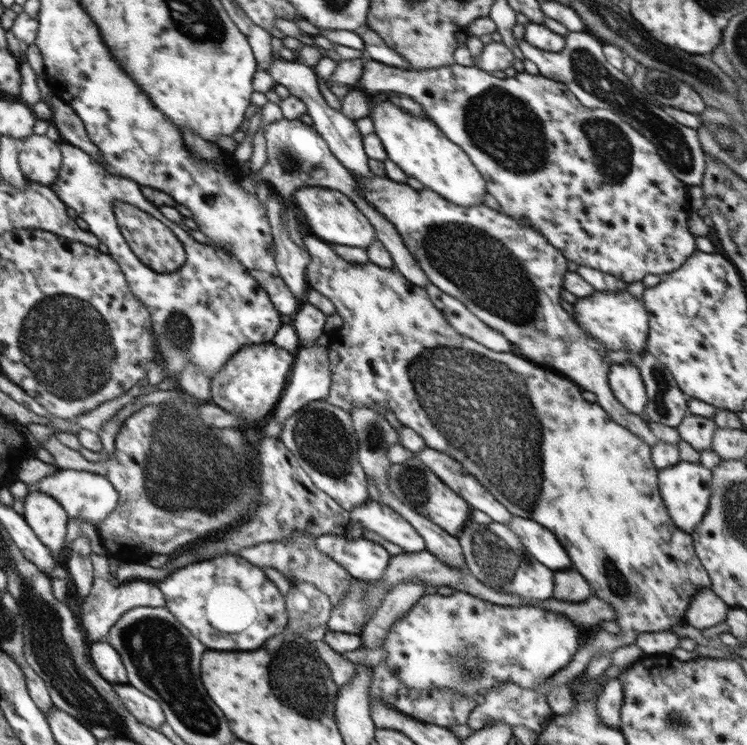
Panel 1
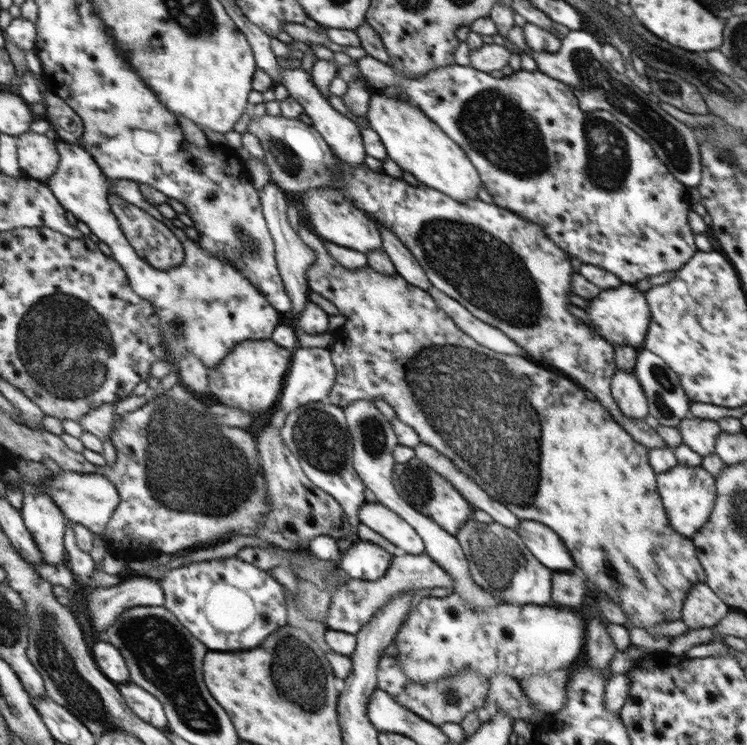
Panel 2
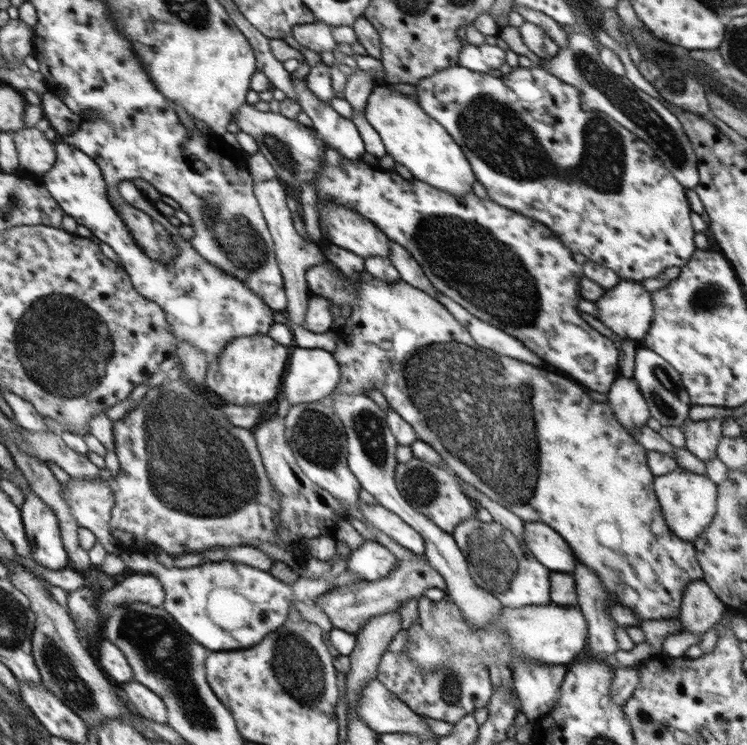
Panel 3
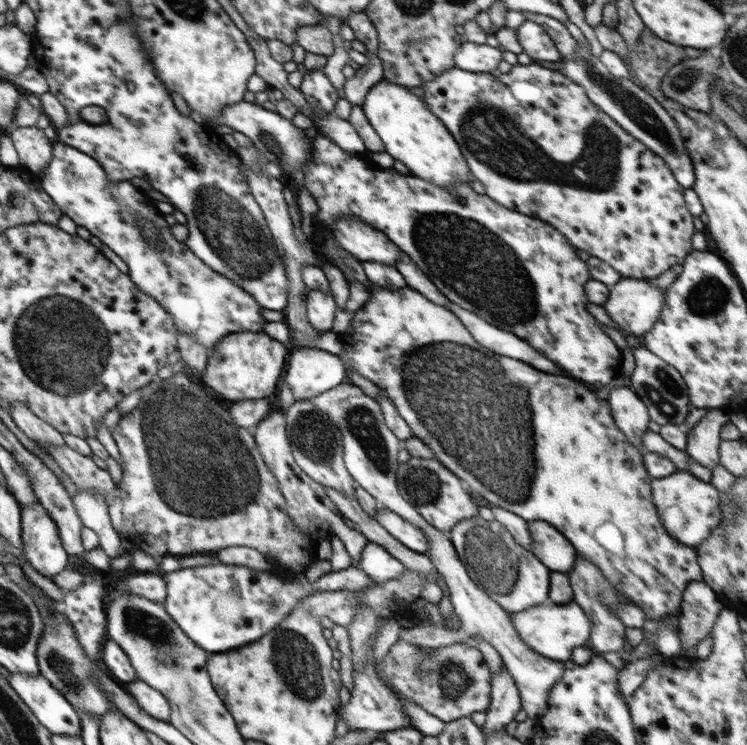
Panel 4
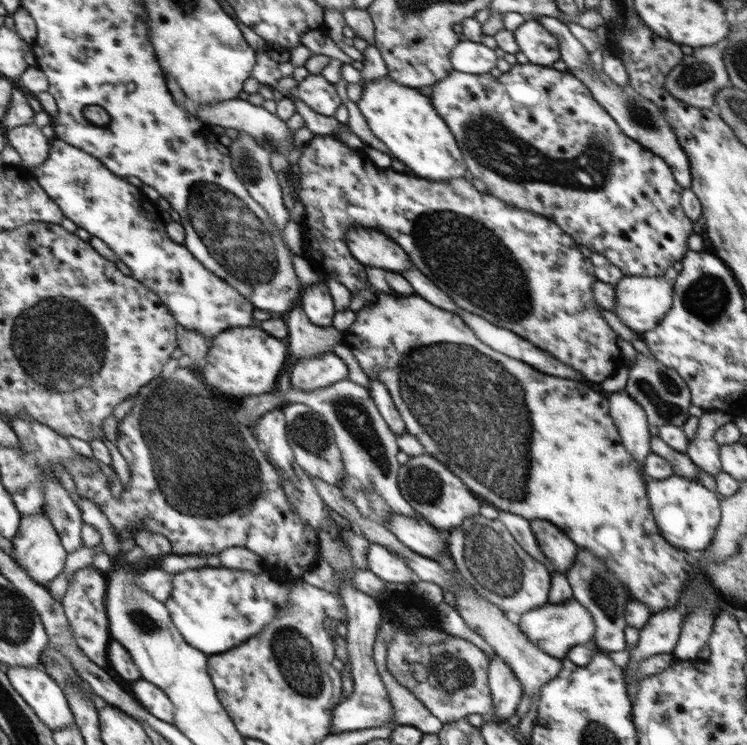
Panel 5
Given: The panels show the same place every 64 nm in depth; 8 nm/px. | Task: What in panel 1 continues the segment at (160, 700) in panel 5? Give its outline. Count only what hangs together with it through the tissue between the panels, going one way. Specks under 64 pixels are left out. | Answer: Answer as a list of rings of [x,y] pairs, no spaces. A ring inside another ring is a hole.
[[[114,684],[114,692],[119,696],[122,704],[138,720],[138,722],[152,728],[158,729],[166,722],[161,703],[150,695],[144,694],[137,687],[130,684]]]

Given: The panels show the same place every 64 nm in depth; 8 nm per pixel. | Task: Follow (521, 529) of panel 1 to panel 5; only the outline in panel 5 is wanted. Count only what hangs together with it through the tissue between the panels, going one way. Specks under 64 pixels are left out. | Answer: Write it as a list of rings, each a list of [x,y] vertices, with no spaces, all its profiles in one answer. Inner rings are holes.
[[[534,519],[529,523],[547,563],[554,570],[566,573],[574,564],[578,552],[576,544],[570,540],[566,532],[558,530],[550,522]]]

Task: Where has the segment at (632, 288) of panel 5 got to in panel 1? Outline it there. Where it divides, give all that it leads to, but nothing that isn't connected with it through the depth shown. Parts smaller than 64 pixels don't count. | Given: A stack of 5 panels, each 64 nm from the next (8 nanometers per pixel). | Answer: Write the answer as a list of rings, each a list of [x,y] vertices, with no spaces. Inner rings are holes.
[[[627,290],[622,292],[594,291],[574,303],[577,325],[607,350],[623,350],[640,355],[646,352],[649,322],[643,301],[634,298]]]

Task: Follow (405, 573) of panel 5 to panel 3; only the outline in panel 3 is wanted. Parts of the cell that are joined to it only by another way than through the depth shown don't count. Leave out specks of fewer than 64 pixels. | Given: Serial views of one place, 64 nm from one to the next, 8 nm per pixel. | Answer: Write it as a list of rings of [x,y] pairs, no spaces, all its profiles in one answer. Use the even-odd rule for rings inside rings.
[[[364,541],[360,548],[351,551],[346,560],[347,570],[364,581],[382,580],[397,567],[393,552],[376,541]]]

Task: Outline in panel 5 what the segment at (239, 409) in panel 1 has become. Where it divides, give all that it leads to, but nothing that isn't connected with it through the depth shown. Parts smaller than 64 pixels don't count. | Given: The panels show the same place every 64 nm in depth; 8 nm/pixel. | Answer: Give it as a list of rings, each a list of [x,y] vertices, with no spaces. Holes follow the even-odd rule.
[[[240,326],[223,330],[209,344],[204,358],[202,374],[206,384],[236,399],[257,397],[276,390],[280,370],[286,360],[286,346],[281,340],[270,336],[264,329]]]

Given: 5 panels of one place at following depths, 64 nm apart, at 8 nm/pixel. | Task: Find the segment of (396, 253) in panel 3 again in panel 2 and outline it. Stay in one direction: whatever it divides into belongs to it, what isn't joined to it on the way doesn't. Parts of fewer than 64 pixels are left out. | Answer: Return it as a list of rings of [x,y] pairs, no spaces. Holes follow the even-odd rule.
[[[378,219],[374,221],[382,235],[383,250],[391,258],[396,272],[410,284],[427,291],[431,287],[431,282],[414,255],[396,238],[394,232],[390,232],[387,226],[384,226]]]

